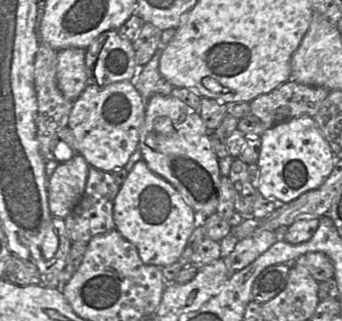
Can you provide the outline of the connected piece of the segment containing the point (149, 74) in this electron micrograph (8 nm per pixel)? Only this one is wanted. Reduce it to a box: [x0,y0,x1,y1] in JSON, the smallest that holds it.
[130,45,173,102]

